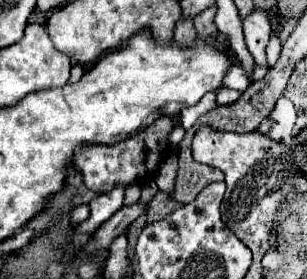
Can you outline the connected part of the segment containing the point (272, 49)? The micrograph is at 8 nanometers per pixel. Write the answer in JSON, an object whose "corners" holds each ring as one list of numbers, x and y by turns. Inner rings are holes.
{"corners":[[272,33,270,43,266,45,266,57,268,57,268,65,270,65,270,67,274,67,274,65,278,63,280,53,282,53,282,45,284,45,284,43,280,41,278,33]]}

